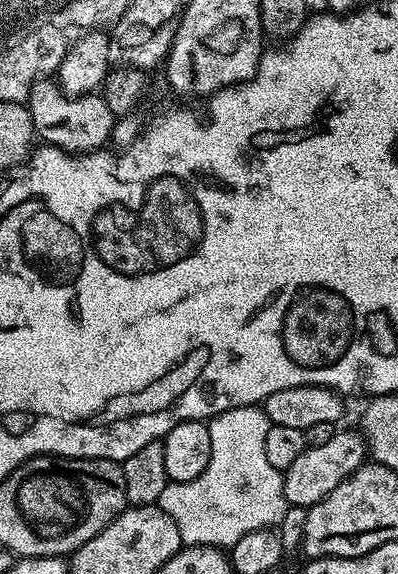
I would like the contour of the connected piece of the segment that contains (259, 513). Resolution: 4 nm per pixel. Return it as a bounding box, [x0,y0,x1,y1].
[159,404,289,550]

